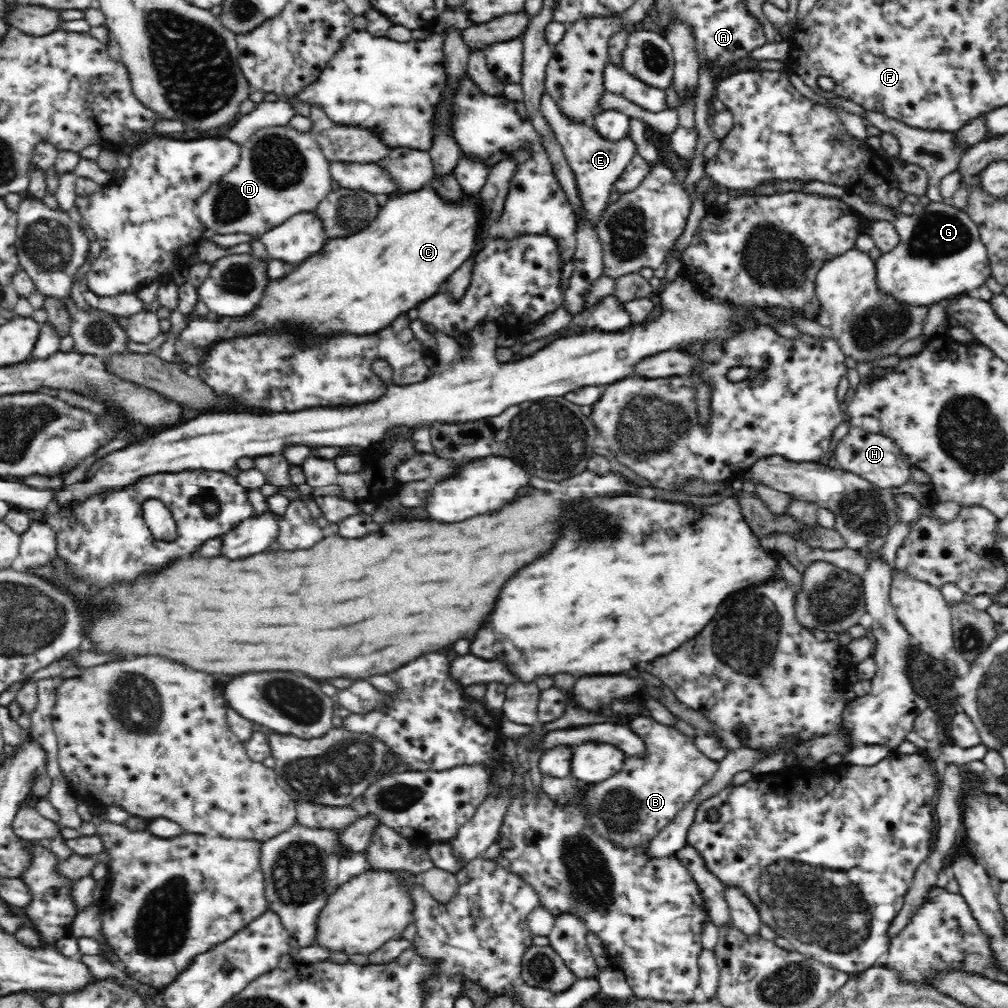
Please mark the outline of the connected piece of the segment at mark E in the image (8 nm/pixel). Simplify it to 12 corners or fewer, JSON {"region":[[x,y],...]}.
{"region":[[547,92],[540,108],[570,169],[584,219],[610,204],[636,144],[568,118]]}

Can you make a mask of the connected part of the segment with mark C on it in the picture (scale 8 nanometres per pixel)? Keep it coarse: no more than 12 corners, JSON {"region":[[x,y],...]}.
{"region":[[428,185],[271,280],[249,314],[192,316],[214,344],[281,323],[384,330],[481,247],[478,193]]}

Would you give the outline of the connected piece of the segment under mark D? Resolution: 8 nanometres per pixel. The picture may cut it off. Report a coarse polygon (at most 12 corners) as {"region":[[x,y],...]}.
{"region":[[258,130],[194,200],[218,234],[260,237],[335,189],[309,132]]}

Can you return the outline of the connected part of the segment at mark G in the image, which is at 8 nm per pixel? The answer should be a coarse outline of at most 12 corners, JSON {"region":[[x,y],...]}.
{"region":[[858,195],[840,199],[886,219],[897,245],[874,285],[910,308],[975,295],[992,276],[977,224],[932,201],[913,215]]}

